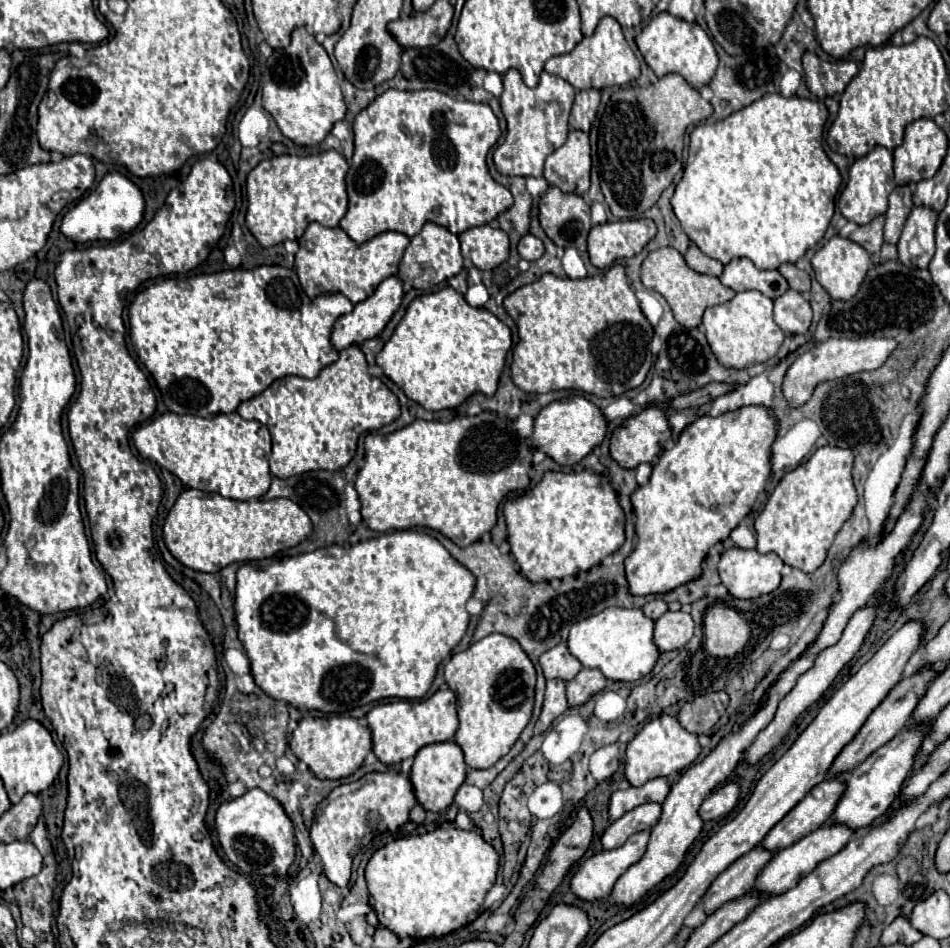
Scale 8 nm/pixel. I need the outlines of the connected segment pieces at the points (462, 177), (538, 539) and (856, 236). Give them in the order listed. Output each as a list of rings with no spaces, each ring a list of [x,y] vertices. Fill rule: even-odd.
[[[389,88],[377,96],[353,122],[355,154],[347,172],[349,210],[341,220],[341,228],[359,244],[373,236],[395,230],[415,236],[425,222],[435,222],[461,234],[471,226],[483,226],[511,208],[511,192],[497,184],[487,170],[487,152],[501,136],[497,116],[483,102],[453,100],[439,90],[395,90]]]
[[[591,470],[547,472],[541,482],[503,504],[511,554],[531,582],[587,571],[625,542],[625,514],[609,480]]]
[[[877,216],[869,224],[857,226],[857,230],[849,238],[855,240],[857,244],[861,244],[867,252],[873,254],[883,244],[883,224],[885,224],[885,216]]]

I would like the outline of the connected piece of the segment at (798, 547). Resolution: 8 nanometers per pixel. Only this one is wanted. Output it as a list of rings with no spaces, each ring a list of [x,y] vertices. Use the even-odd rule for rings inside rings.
[[[821,446],[805,464],[787,472],[755,520],[757,550],[761,554],[775,552],[785,564],[803,572],[815,572],[823,564],[835,534],[851,518],[857,504],[851,468],[851,450]]]

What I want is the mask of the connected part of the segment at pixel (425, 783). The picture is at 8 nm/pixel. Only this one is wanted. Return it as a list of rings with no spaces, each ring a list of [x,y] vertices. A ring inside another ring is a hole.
[[[453,740],[423,746],[417,752],[413,768],[411,768],[411,782],[413,782],[413,790],[415,790],[415,796],[417,796],[417,802],[425,810],[431,810],[431,812],[447,810],[453,804],[455,792],[463,784],[465,776],[467,776],[465,756],[463,756],[463,750],[459,748],[459,744],[453,742]]]

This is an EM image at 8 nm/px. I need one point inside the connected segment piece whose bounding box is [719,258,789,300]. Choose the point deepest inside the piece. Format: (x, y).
(740, 274)

